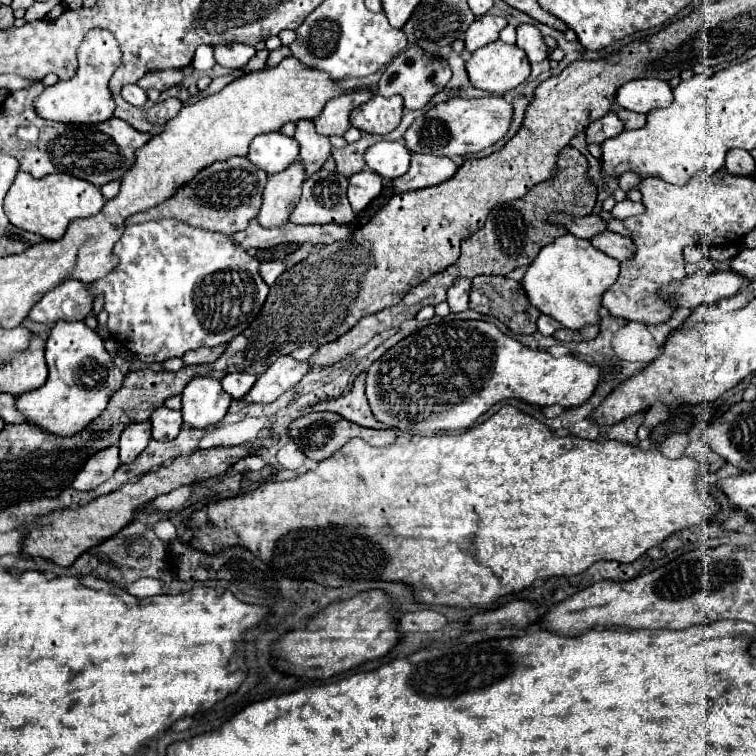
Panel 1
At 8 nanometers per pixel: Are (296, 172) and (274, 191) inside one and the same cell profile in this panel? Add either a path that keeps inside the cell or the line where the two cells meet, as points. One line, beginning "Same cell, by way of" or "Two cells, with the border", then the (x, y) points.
Same cell, by way of (291, 185)

